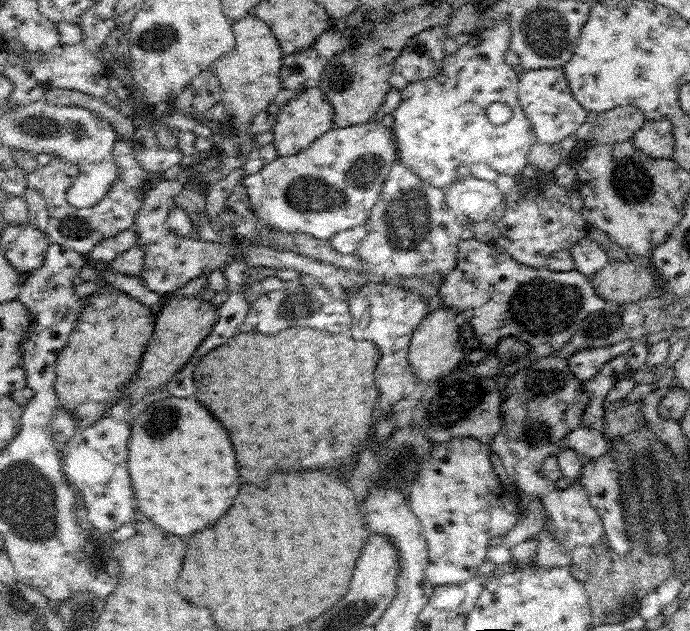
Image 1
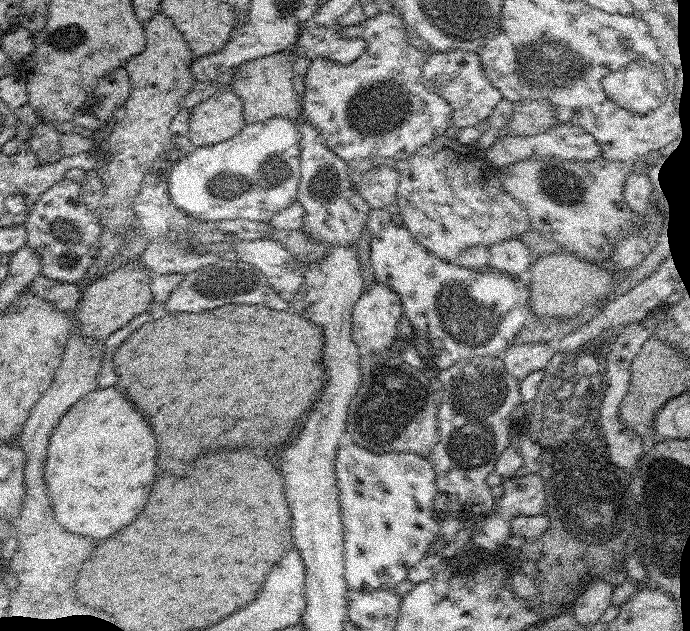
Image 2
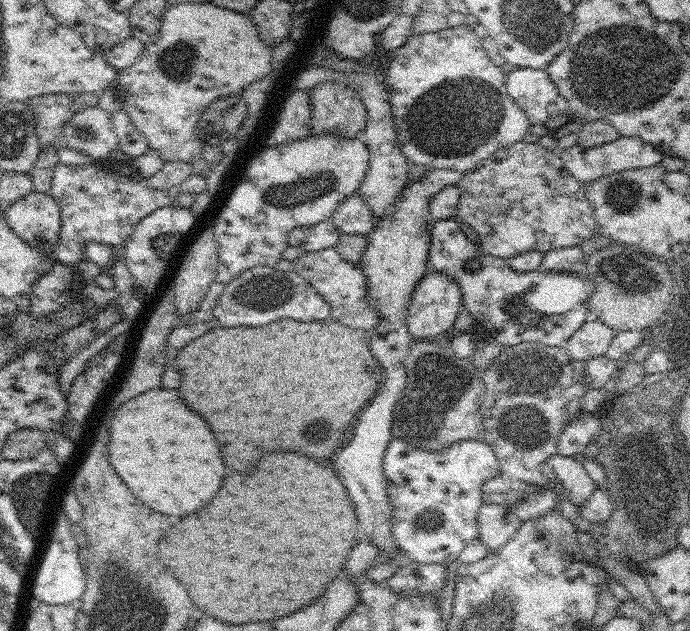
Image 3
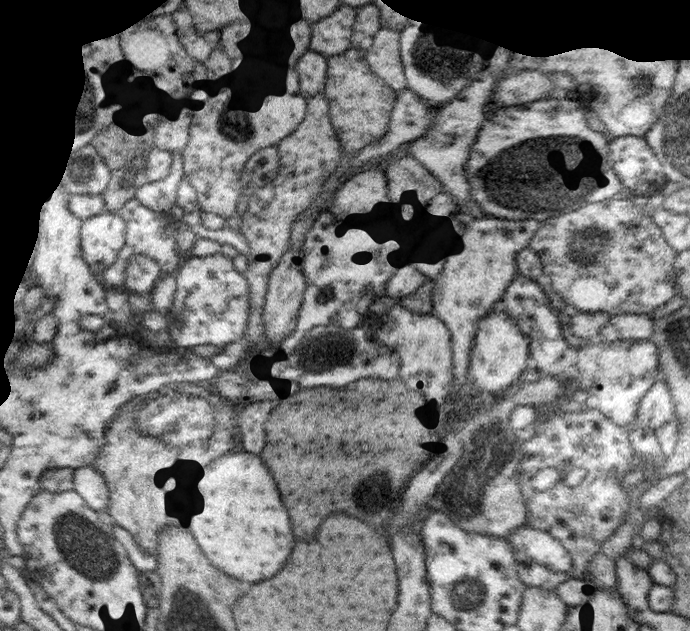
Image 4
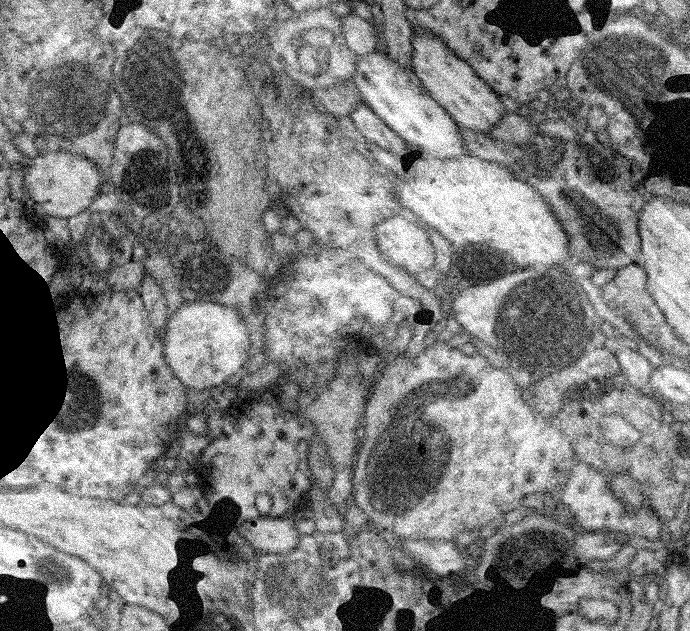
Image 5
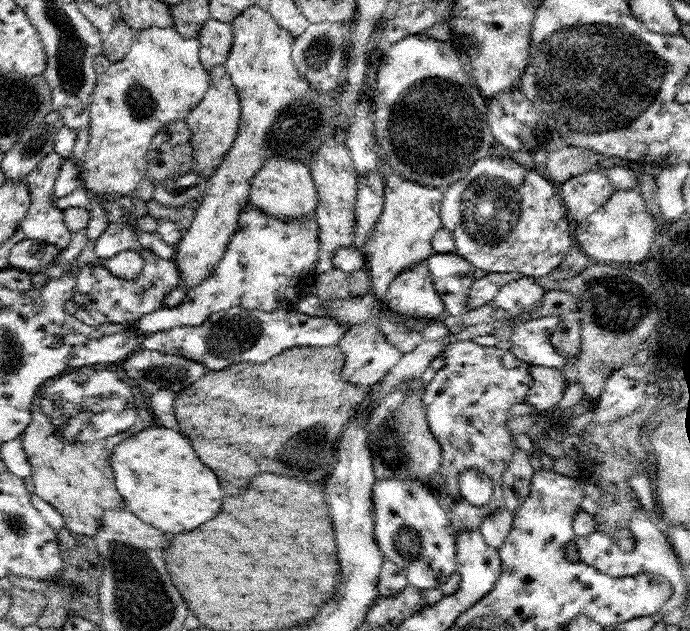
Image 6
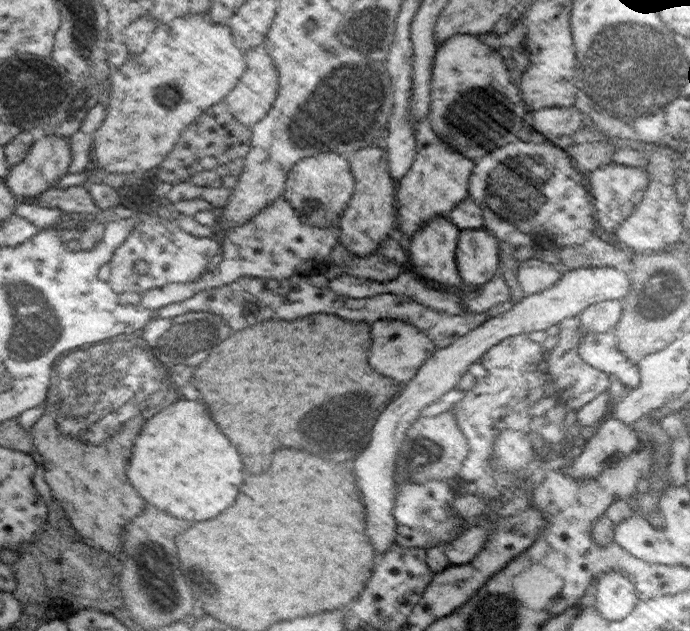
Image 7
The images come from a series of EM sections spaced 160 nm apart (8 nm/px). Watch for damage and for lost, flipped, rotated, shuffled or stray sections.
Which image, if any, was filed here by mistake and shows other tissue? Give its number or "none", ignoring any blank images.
5

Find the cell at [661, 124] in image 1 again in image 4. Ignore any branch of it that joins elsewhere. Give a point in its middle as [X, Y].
[684, 231]

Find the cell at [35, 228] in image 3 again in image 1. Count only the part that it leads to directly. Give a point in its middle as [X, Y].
[25, 246]

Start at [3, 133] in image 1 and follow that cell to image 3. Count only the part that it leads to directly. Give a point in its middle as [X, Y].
[90, 133]

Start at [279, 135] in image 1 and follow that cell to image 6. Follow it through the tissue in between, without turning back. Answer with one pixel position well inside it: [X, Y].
[285, 189]

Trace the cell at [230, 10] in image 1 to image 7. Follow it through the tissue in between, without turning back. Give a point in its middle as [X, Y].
[250, 25]

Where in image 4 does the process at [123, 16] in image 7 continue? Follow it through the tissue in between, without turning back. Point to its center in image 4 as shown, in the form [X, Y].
[201, 48]

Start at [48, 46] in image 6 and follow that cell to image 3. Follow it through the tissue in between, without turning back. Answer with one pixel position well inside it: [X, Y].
[75, 3]

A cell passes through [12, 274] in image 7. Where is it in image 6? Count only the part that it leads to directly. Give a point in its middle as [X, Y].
[5, 357]

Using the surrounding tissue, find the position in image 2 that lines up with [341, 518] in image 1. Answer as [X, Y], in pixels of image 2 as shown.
[266, 511]

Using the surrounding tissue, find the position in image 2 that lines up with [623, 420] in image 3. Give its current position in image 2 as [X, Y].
[558, 428]

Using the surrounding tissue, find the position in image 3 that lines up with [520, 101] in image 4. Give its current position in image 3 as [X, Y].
[436, 29]

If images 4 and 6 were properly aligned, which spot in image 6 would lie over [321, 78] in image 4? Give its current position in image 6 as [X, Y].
[222, 43]

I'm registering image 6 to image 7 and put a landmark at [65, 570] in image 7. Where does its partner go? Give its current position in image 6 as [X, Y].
[62, 580]

